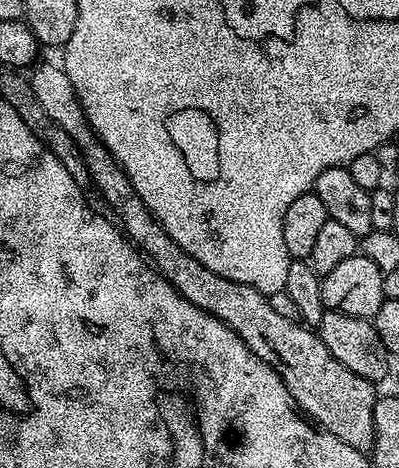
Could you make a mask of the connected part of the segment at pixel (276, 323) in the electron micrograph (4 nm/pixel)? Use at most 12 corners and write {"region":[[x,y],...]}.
{"region":[[62,65],[29,74],[92,184],[177,293],[279,371],[312,422],[364,452],[376,387],[268,295],[174,242],[87,123]]}

